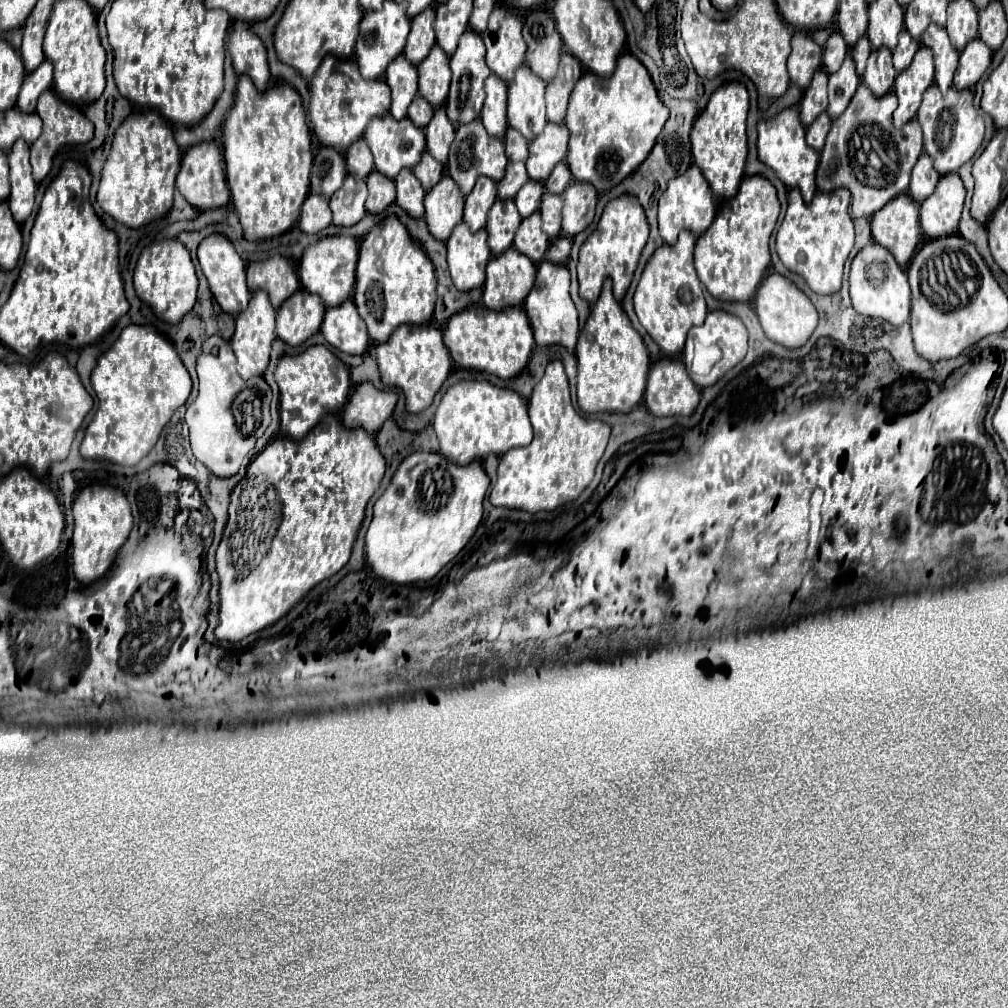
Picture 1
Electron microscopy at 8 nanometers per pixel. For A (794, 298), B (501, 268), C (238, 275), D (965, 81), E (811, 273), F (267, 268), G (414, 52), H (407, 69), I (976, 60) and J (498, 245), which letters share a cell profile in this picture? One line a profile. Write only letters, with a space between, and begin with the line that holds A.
A
B
C
D I
E
F
G
H
J

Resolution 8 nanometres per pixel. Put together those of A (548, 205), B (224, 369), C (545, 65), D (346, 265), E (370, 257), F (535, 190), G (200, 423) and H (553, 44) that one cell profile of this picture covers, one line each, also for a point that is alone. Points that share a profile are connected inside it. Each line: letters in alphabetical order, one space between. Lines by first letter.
A
B G
C H
D
E
F

